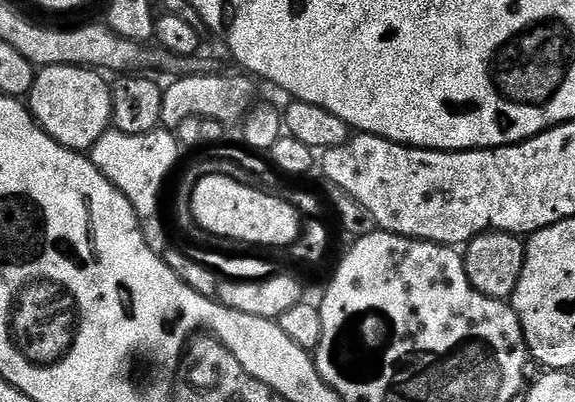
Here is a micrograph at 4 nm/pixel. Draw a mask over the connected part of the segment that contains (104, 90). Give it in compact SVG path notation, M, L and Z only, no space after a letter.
M42 67L38 70L35 81L33 82L33 87L29 91L27 96L27 106L33 116L36 119L38 125L47 132L54 141L59 145L64 147L70 147L73 151L80 151L82 153L88 152L94 145L95 141L99 141L99 137L103 137L103 133L110 130L111 124L113 122L113 114L111 113L111 97L113 96L111 90L111 83L108 78L102 72L92 68L92 67Z

